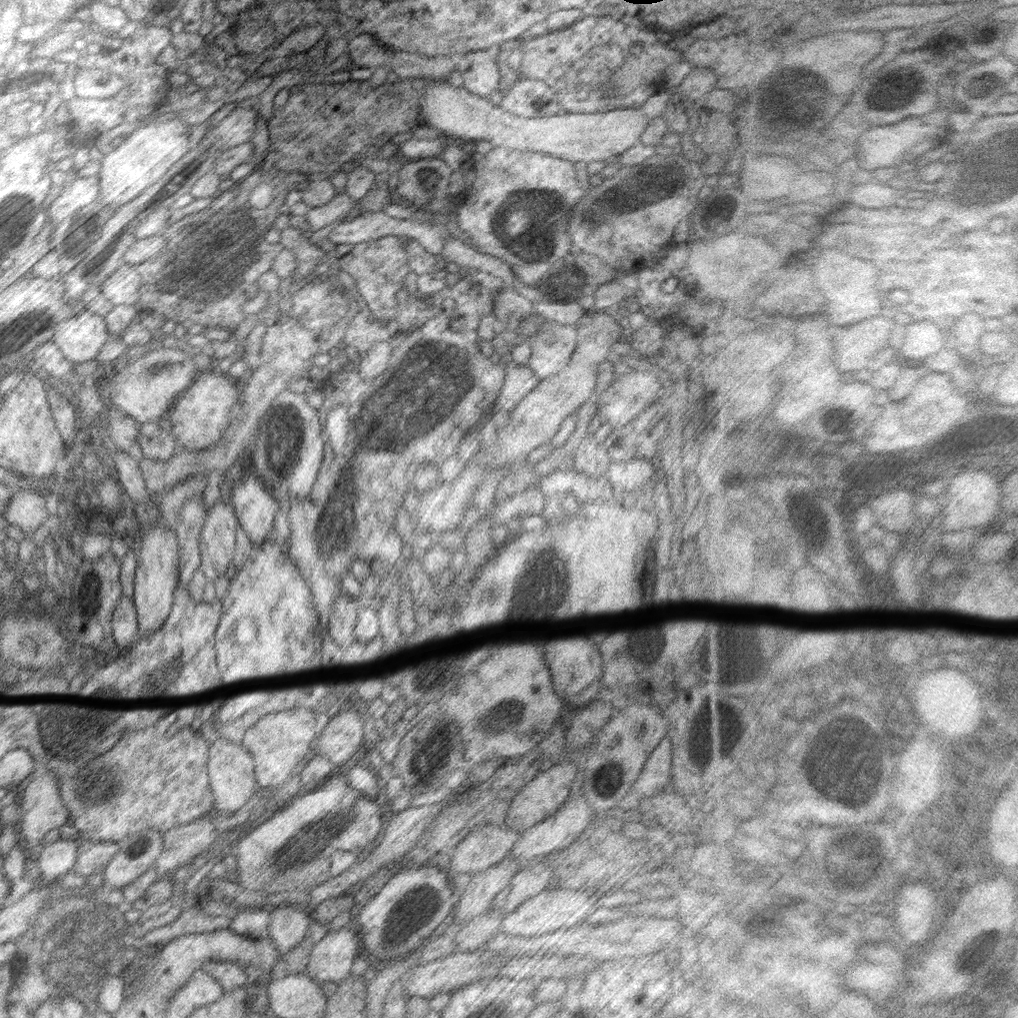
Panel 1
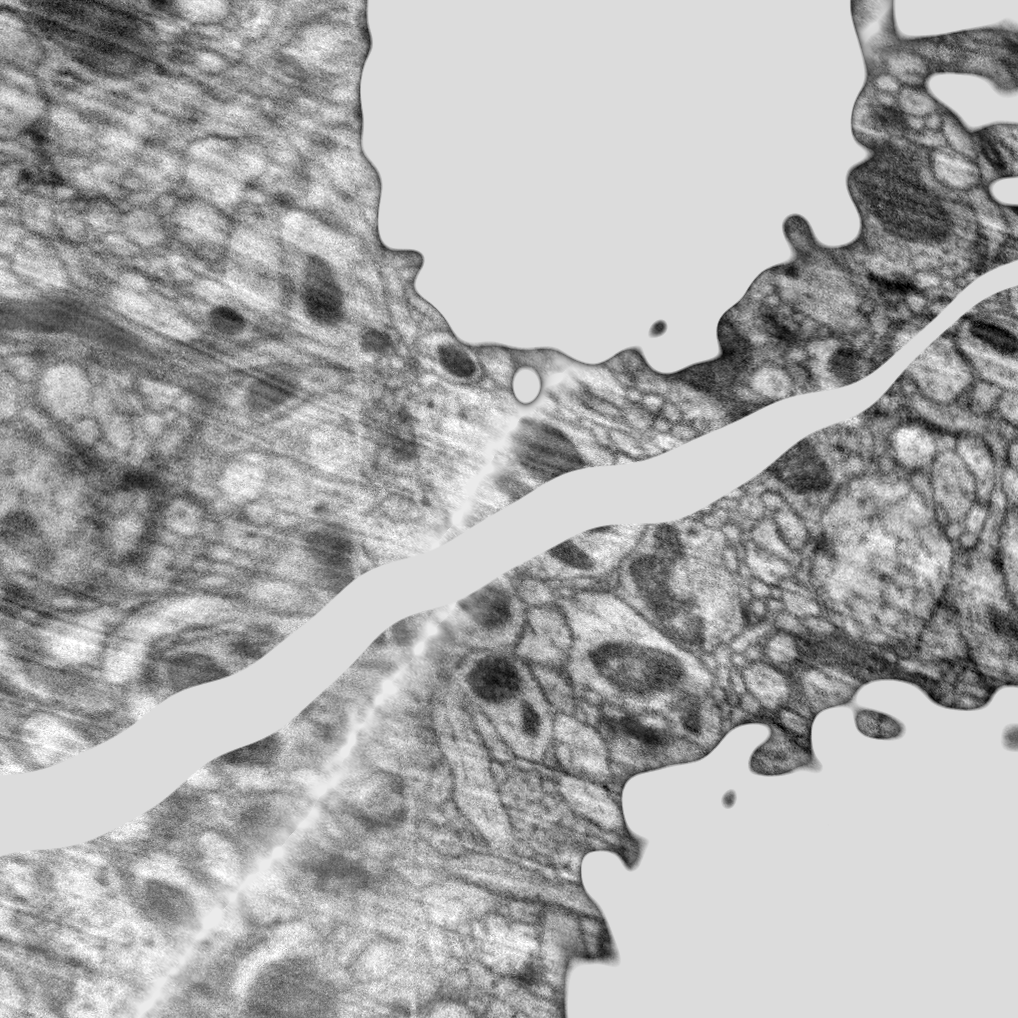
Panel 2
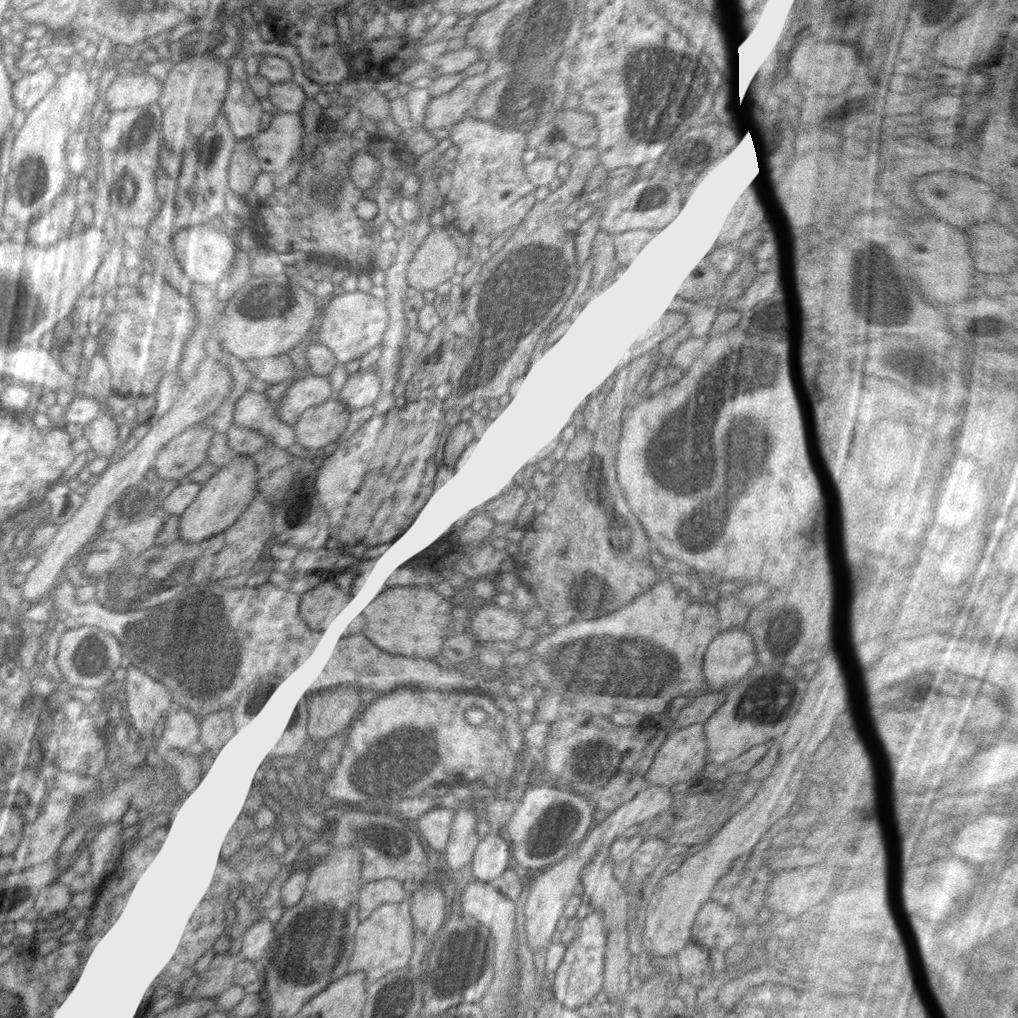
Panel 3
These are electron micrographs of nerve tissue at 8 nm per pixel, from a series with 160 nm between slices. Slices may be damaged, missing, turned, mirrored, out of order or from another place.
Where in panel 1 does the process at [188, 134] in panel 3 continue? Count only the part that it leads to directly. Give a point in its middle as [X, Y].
[130, 169]

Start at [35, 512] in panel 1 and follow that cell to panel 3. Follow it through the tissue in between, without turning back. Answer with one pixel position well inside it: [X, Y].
[101, 434]

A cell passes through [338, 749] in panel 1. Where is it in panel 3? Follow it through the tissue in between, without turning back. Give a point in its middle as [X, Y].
[492, 623]

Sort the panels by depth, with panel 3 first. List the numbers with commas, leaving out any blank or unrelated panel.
3, 2, 1

